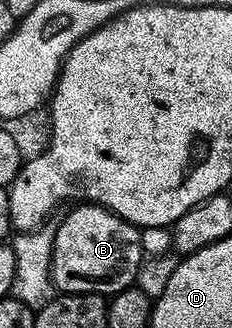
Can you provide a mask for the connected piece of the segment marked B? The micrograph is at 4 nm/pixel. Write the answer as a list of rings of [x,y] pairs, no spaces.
[[[83,201],[78,205],[80,207],[73,208],[54,230],[51,279],[56,292],[76,295],[90,291],[124,291],[138,280],[135,278],[145,261],[140,228],[97,203]]]

